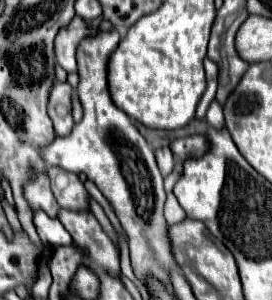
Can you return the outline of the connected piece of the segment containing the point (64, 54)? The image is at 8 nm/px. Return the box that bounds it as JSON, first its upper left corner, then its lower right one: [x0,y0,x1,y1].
[55,18,99,72]

